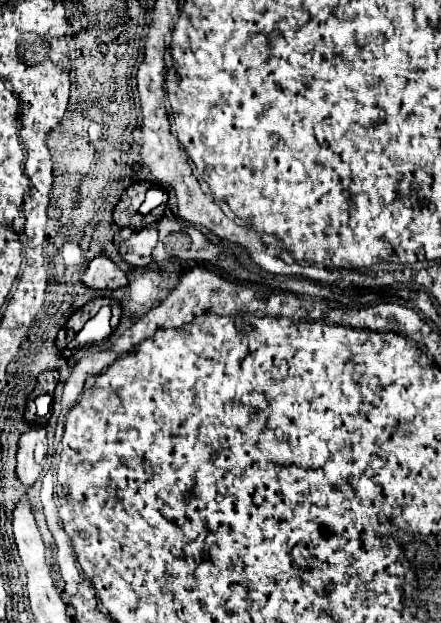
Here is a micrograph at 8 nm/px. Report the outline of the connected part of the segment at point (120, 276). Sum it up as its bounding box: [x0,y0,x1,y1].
[82,255,128,289]

